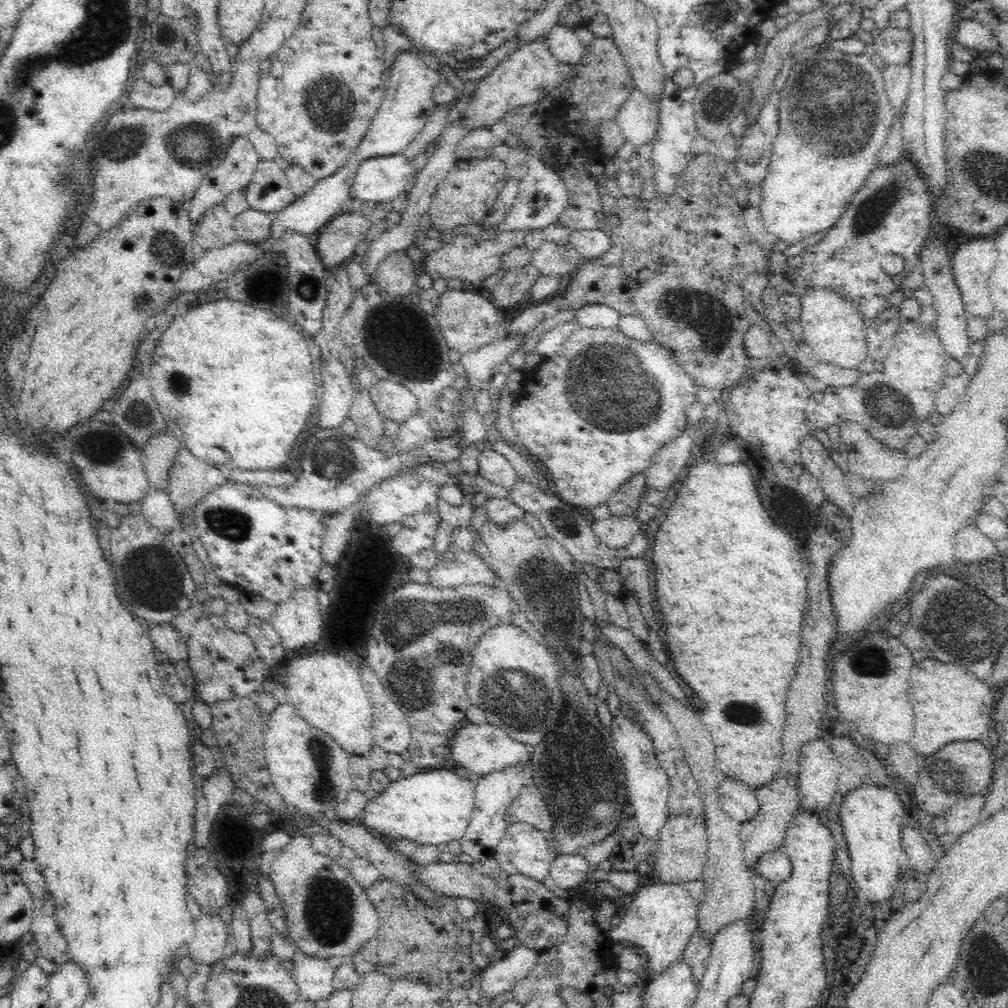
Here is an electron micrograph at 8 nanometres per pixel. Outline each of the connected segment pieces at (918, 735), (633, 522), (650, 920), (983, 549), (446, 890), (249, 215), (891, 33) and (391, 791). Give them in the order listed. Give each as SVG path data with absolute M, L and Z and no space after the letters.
M934 657L915 661L910 672L909 701L916 712L914 738L910 746L930 756L948 742L978 740L992 726L995 698L992 689L966 667L938 662Z
M633 514L626 516L610 516L606 519L594 519L592 530L599 542L617 549L626 547L638 533L643 532L639 520Z
M659 881L640 887L633 893L632 902L626 913L621 917L619 924L611 928L608 936L611 942L619 941L626 945L631 945L639 952L648 956L647 963L642 964L641 974L643 978L651 981L654 976L658 976L660 972L670 968L670 964L684 961L684 952L688 946L688 941L690 941L692 934L698 928L697 910L698 905L682 885Z
M976 526L964 528L956 537L955 558L962 564L984 562L996 554L996 545Z
M432 858L420 865L410 862L408 868L412 876L438 895L469 898L503 908L508 914L510 926L514 929L515 938L527 948L541 952L557 948L565 940L569 929L570 906L566 900L547 889L543 882L522 874L510 874L507 877L482 875L476 872L471 864L456 860L439 863Z
M248 209L233 218L234 232L238 240L260 243L269 237L274 213Z
M886 27L873 43L876 61L880 65L902 64L911 61L914 50L914 34L907 29Z
M443 767L421 770L404 778L400 776L382 792L370 794L362 812L362 824L372 832L435 849L439 844L459 840L466 832L471 821L475 789L474 777L462 777L455 770Z

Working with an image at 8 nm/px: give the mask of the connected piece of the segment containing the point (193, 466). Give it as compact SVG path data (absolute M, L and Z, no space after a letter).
M181 446L169 471L166 492L179 518L192 511L198 501L226 482L222 467L208 465Z

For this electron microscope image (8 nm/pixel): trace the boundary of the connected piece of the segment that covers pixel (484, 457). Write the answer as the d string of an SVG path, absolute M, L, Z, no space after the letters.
M485 447L478 457L479 472L485 479L492 484L504 487L510 492L510 488L517 484L517 474L510 462L494 451L492 447Z

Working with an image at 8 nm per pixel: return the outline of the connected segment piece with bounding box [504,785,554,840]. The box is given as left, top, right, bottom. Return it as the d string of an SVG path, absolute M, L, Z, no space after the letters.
M534 785L523 786L515 800L516 802L510 804L504 816L506 822L508 824L526 822L549 835L548 839L552 840L551 833L552 828L554 828L554 819L550 815L550 809L542 798L540 790Z

